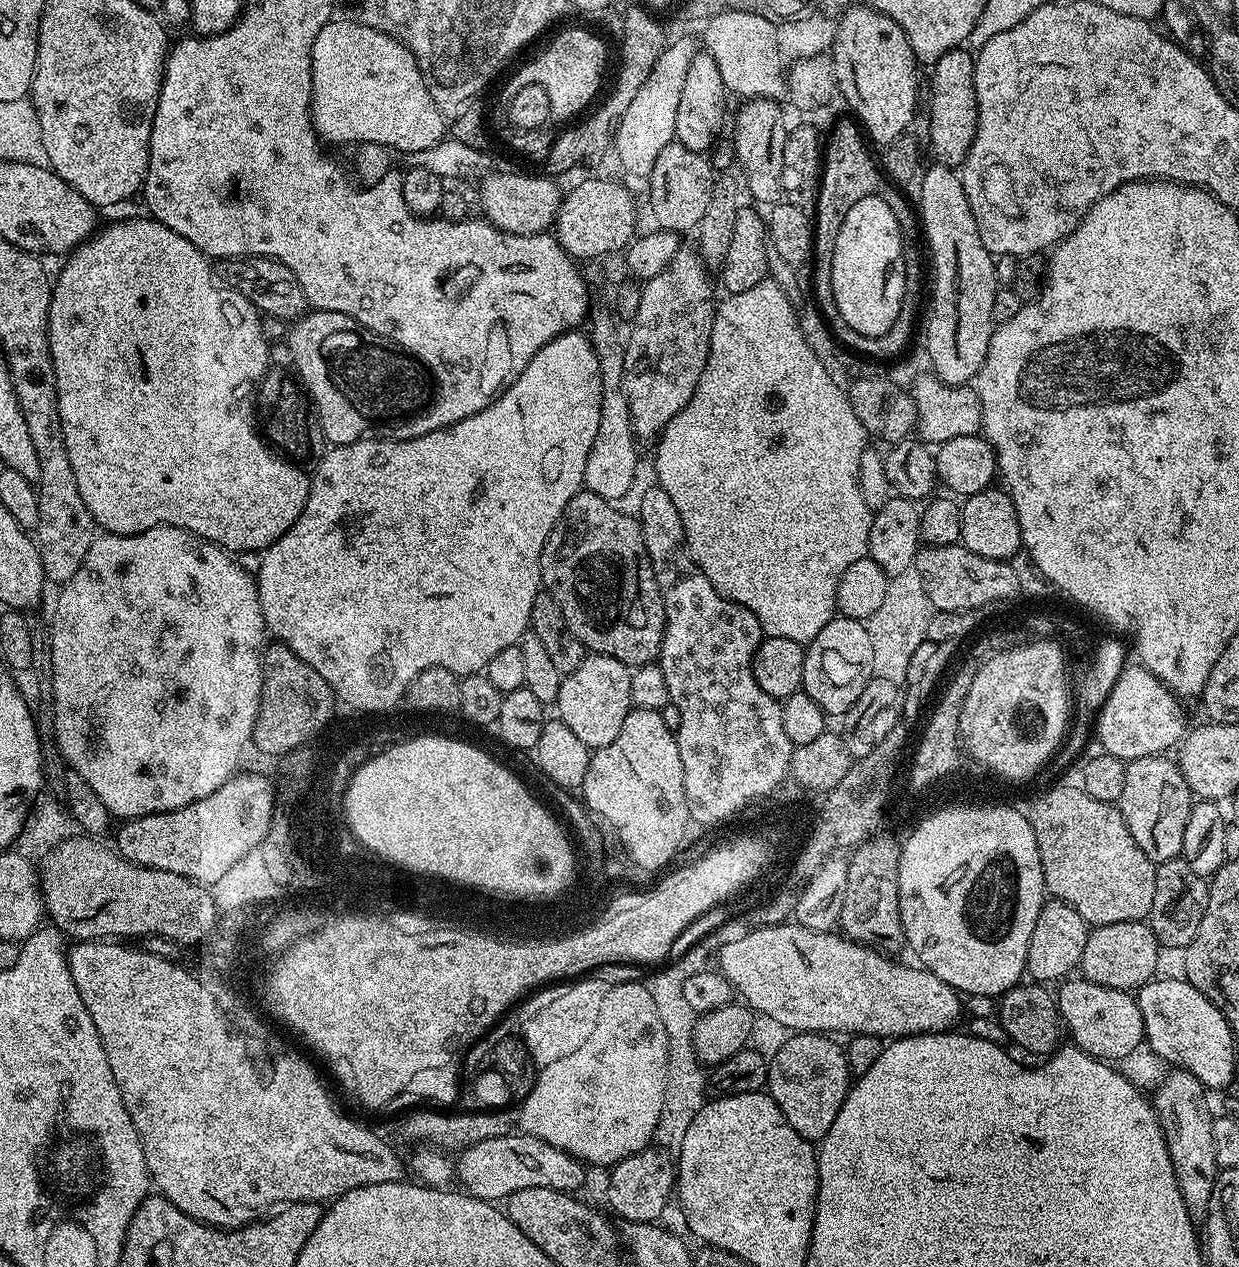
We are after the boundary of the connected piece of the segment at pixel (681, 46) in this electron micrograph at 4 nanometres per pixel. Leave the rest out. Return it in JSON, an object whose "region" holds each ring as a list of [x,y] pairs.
{"region":[[[688,36],[667,43],[652,67],[650,77],[633,91],[627,109],[620,116],[613,131],[613,149],[619,152],[623,170],[640,180],[647,179],[662,147],[675,139],[674,121],[681,98],[682,85],[690,68],[690,58],[698,51],[698,44]]]}

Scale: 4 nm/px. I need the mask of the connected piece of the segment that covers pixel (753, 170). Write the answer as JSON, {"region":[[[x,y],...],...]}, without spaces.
{"region":[[[744,100],[741,105],[736,121],[730,124],[730,143],[736,151],[738,172],[747,195],[752,195],[757,205],[771,206],[782,196],[782,158],[789,134],[789,129],[784,128],[784,112],[774,100]]]}

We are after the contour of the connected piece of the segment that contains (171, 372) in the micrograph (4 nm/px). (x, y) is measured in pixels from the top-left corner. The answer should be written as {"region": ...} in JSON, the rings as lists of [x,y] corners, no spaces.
{"region":[[[143,218],[144,220],[120,220],[117,224],[108,224],[99,229],[92,237],[85,240],[83,244],[76,245],[72,249],[68,260],[64,264],[64,269],[60,272],[60,277],[55,277],[52,285],[52,301],[50,302],[50,314],[48,315],[48,337],[50,338],[50,354],[54,362],[54,378],[56,379],[56,389],[58,390],[58,414],[62,422],[62,438],[66,438],[66,454],[70,454],[70,466],[74,470],[74,482],[78,482],[78,494],[82,498],[82,502],[86,502],[86,510],[90,510],[93,520],[105,533],[114,536],[129,536],[130,534],[138,534],[145,532],[151,528],[156,528],[160,524],[169,524],[175,528],[185,528],[187,532],[193,532],[195,536],[201,536],[203,540],[208,540],[212,544],[218,545],[229,554],[239,554],[242,552],[260,552],[265,548],[269,548],[274,541],[282,538],[282,534],[286,534],[286,530],[290,530],[290,526],[294,526],[294,522],[302,514],[302,510],[306,506],[306,498],[308,497],[308,486],[310,483],[309,473],[303,472],[300,468],[295,468],[292,464],[287,464],[287,459],[279,460],[277,453],[266,443],[265,437],[258,431],[258,416],[254,411],[254,404],[248,400],[244,400],[248,395],[257,391],[258,385],[264,379],[269,371],[270,365],[270,342],[262,334],[262,326],[260,325],[261,313],[253,306],[249,300],[240,292],[233,292],[227,284],[221,282],[210,263],[209,257],[190,242],[186,242],[186,238],[182,238],[182,234],[174,234],[174,230],[170,230],[166,226],[162,226],[162,222],[151,218]]]}

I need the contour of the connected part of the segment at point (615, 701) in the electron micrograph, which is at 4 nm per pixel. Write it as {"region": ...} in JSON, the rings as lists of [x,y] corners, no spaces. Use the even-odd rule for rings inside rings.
{"region":[[[588,654],[578,670],[567,673],[561,679],[555,711],[560,711],[557,712],[559,720],[570,726],[572,733],[581,742],[586,742],[589,750],[610,746],[610,742],[618,738],[618,730],[622,730],[626,714],[633,709],[630,698],[631,677],[629,665],[618,662],[618,658]]]}

